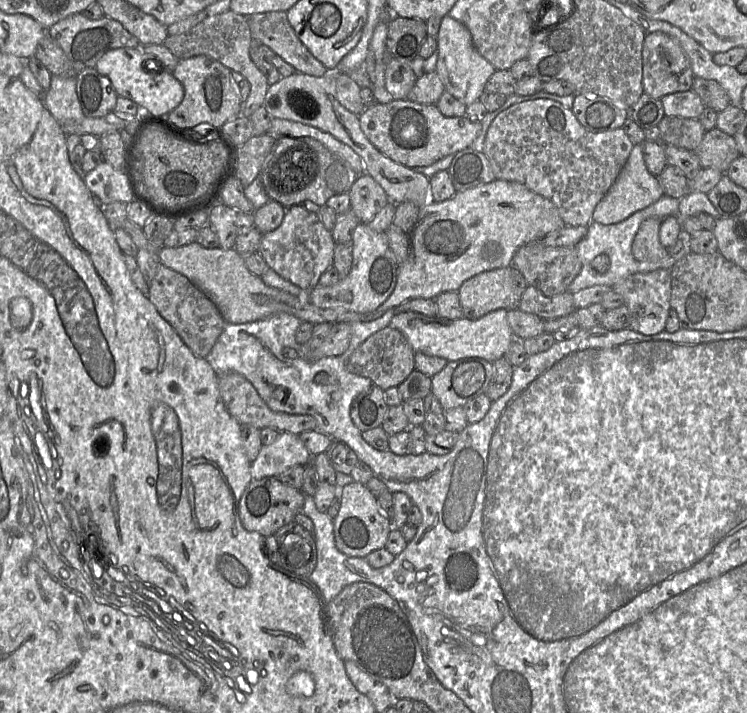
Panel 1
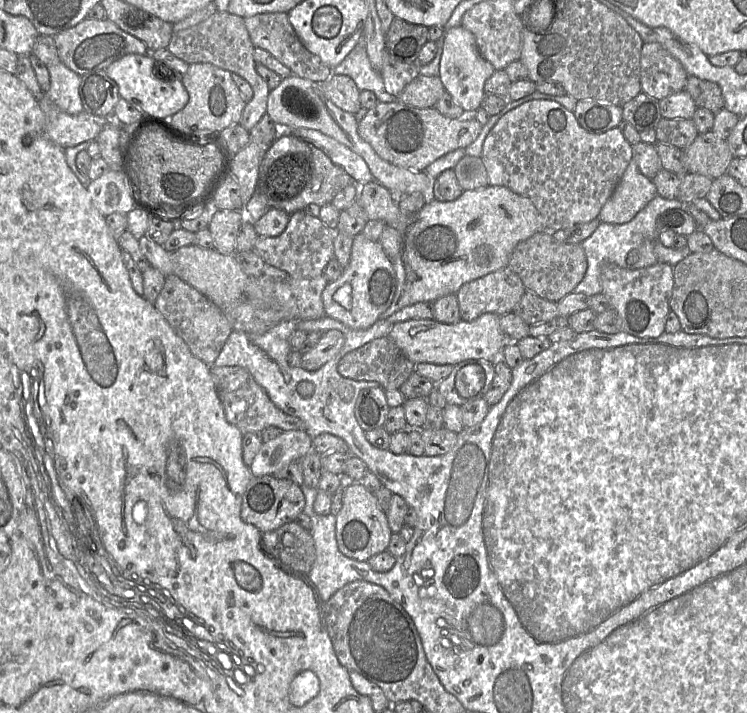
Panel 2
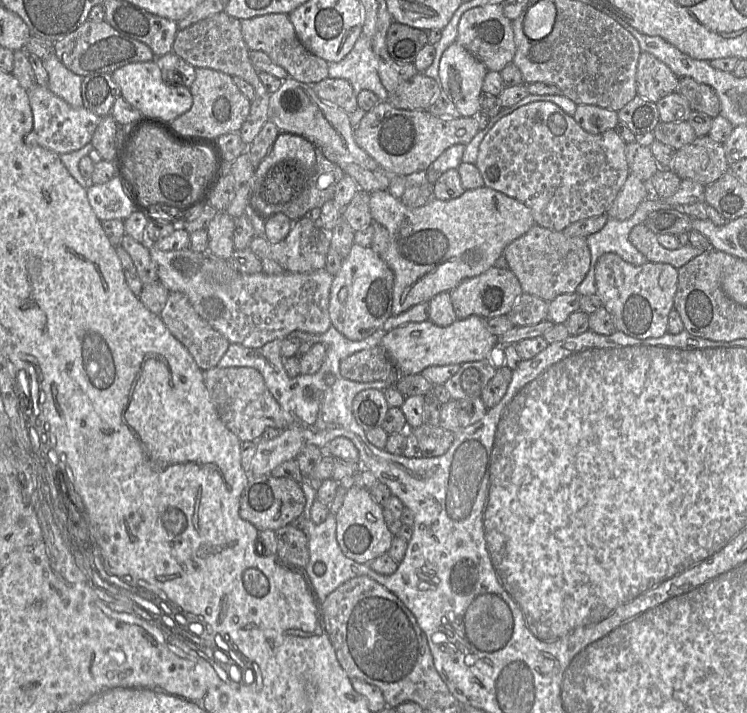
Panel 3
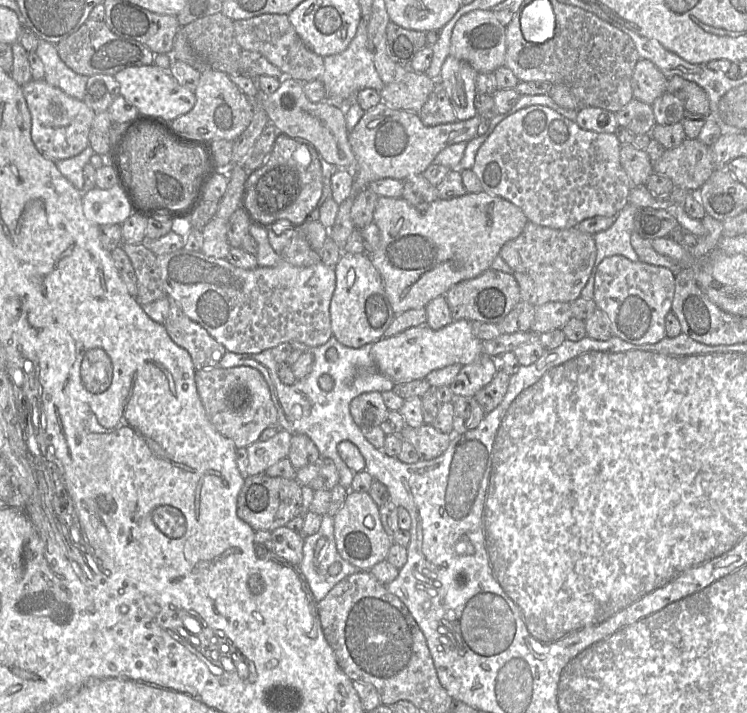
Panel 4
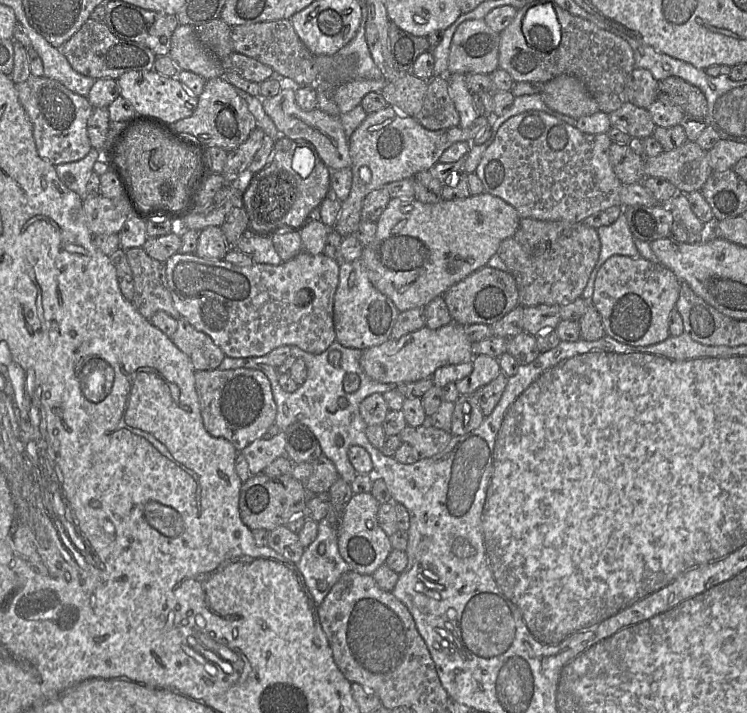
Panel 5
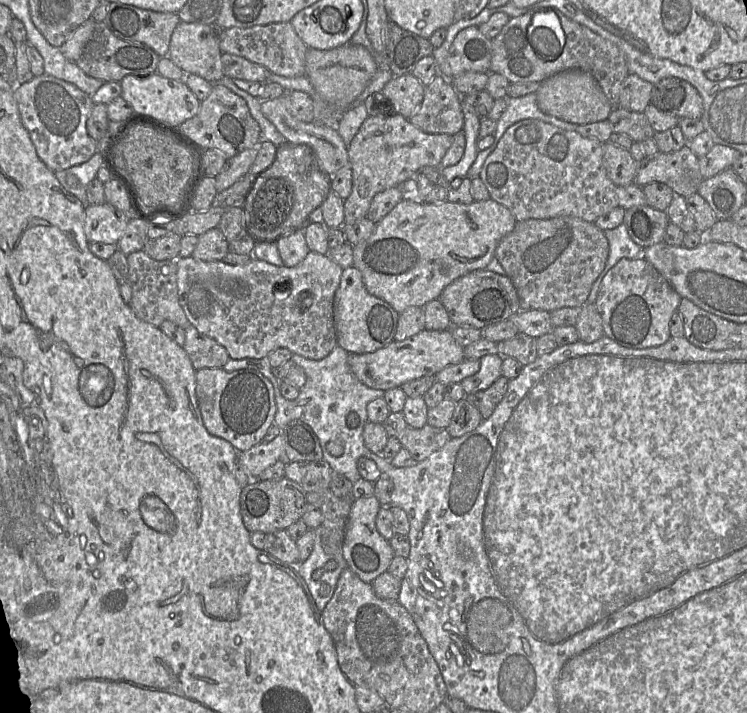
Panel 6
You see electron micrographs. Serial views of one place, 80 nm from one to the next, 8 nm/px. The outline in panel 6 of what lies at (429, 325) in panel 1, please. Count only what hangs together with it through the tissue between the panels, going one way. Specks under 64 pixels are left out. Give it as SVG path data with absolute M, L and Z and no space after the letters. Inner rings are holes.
M449 329L446 330L427 330L403 340L394 340L387 346L374 352L348 355L348 365L357 379L372 389L387 391L392 388L401 387L403 384L419 379L423 376L435 376L444 368L460 363L464 360L464 348L460 346L452 336Z

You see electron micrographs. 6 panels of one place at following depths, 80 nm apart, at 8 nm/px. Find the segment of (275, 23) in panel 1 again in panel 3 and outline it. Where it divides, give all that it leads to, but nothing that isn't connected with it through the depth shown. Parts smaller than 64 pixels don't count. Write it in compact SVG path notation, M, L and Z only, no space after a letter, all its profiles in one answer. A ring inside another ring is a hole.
M271 13L241 20L242 35L250 50L266 53L277 65L284 68L293 79L315 84L328 78L328 62L310 53L297 37L295 28L285 13Z

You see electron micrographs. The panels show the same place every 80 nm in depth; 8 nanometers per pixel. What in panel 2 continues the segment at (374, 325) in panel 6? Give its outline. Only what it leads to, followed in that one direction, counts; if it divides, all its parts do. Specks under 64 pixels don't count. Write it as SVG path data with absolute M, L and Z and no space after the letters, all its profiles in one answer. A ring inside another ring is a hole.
M359 233L353 238L348 265L343 268L340 277L328 283L322 292L325 314L349 328L368 329L391 305L396 286L393 261L378 241L371 241Z

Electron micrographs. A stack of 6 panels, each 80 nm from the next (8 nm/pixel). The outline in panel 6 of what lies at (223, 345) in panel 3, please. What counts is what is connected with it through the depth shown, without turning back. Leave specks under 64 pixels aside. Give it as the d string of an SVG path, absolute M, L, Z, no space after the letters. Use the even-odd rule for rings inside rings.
M192 324L184 331L183 348L196 371L204 368L223 368L230 359L223 346L214 339L201 334Z

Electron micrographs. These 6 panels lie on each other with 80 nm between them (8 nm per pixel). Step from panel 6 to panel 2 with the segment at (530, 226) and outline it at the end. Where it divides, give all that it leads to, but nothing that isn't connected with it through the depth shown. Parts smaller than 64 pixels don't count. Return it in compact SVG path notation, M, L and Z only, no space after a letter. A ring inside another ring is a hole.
M540 231L520 242L512 251L508 267L520 277L526 291L536 293L539 297L558 302L569 293L574 292L575 287L581 282L587 270L587 258L581 243L560 243L554 240L553 232Z

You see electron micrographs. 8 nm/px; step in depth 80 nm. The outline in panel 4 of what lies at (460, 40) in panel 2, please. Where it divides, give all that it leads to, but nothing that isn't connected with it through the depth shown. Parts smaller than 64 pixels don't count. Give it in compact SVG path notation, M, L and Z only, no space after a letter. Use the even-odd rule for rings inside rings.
M448 55L442 65L440 83L445 88L459 121L468 120L477 115L475 97L478 74L479 72L469 63L452 55Z

